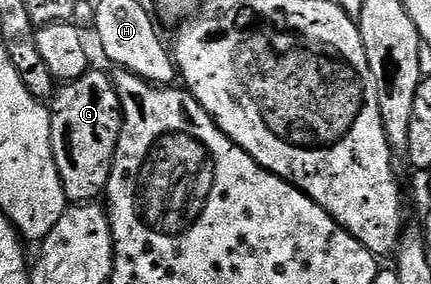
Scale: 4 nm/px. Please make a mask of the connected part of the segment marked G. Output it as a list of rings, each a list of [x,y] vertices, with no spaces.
[[[91,70],[78,80],[63,83],[52,100],[52,154],[56,158],[56,170],[64,186],[64,194],[70,202],[94,202],[105,193],[106,183],[114,165],[116,146],[122,129],[122,107],[114,89],[113,79],[102,72]]]

